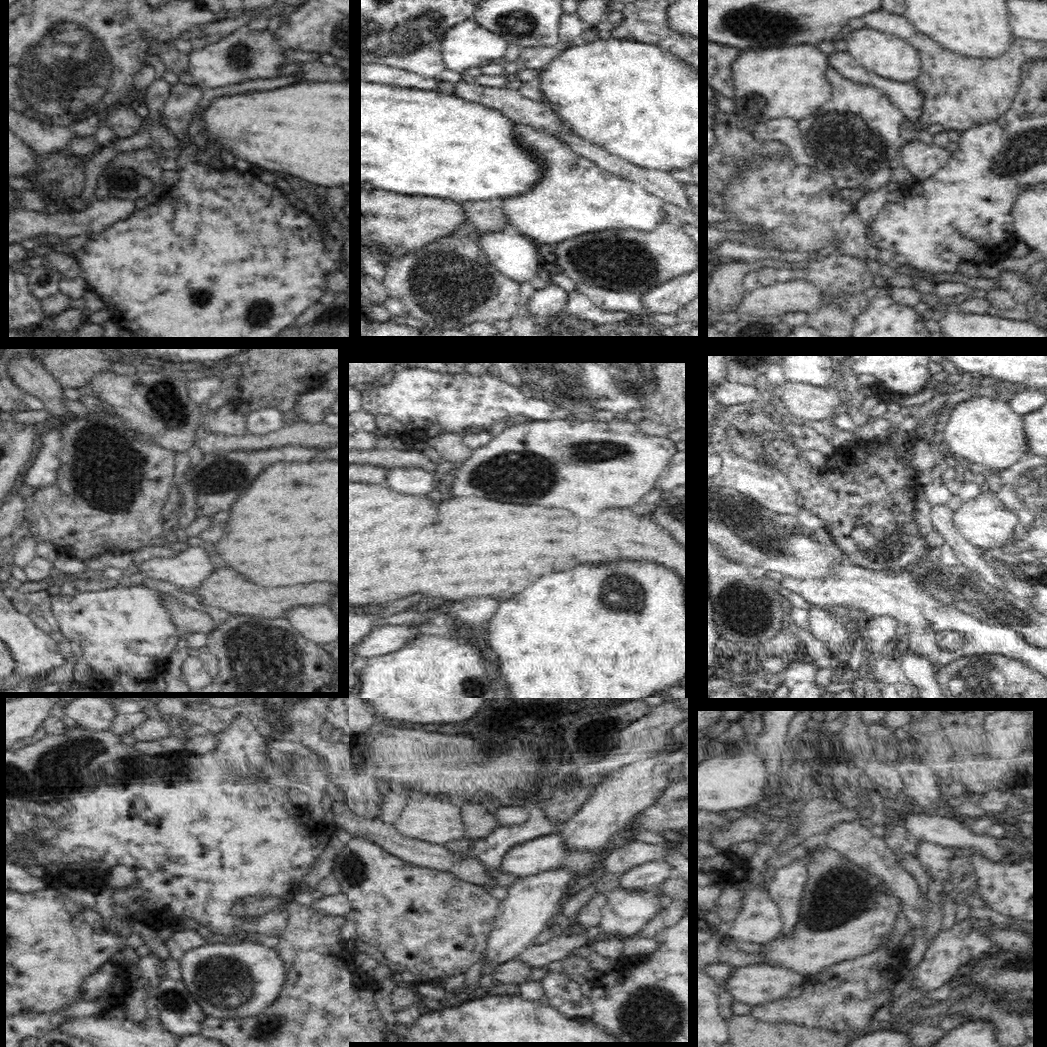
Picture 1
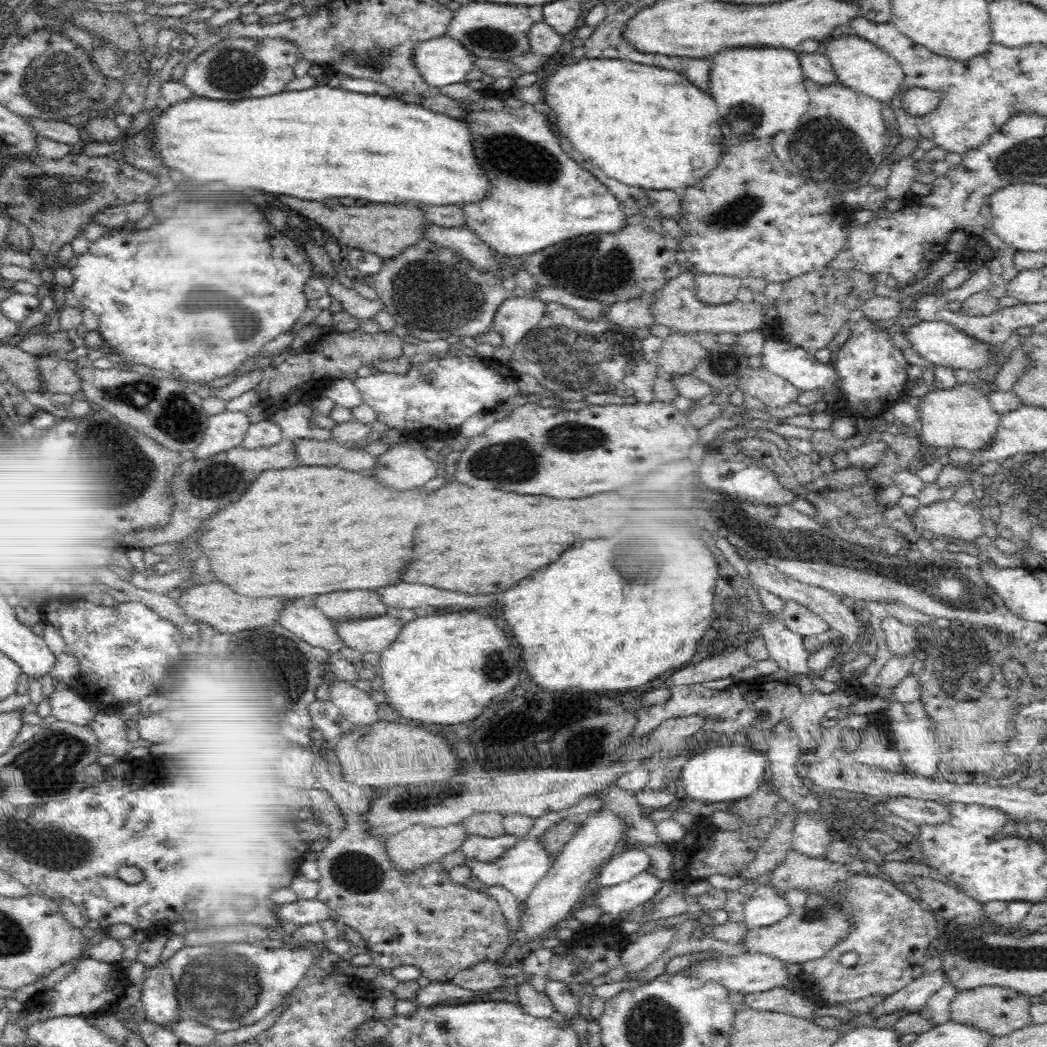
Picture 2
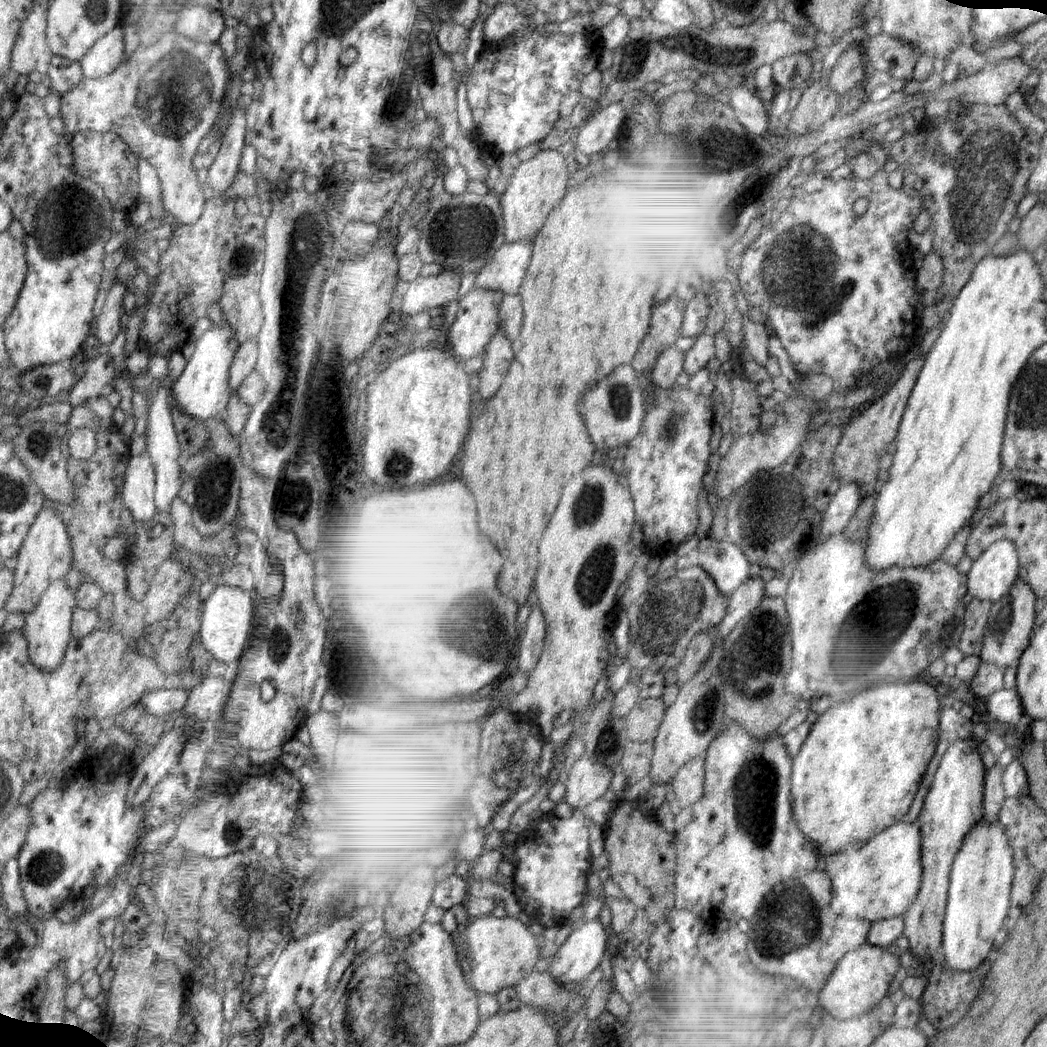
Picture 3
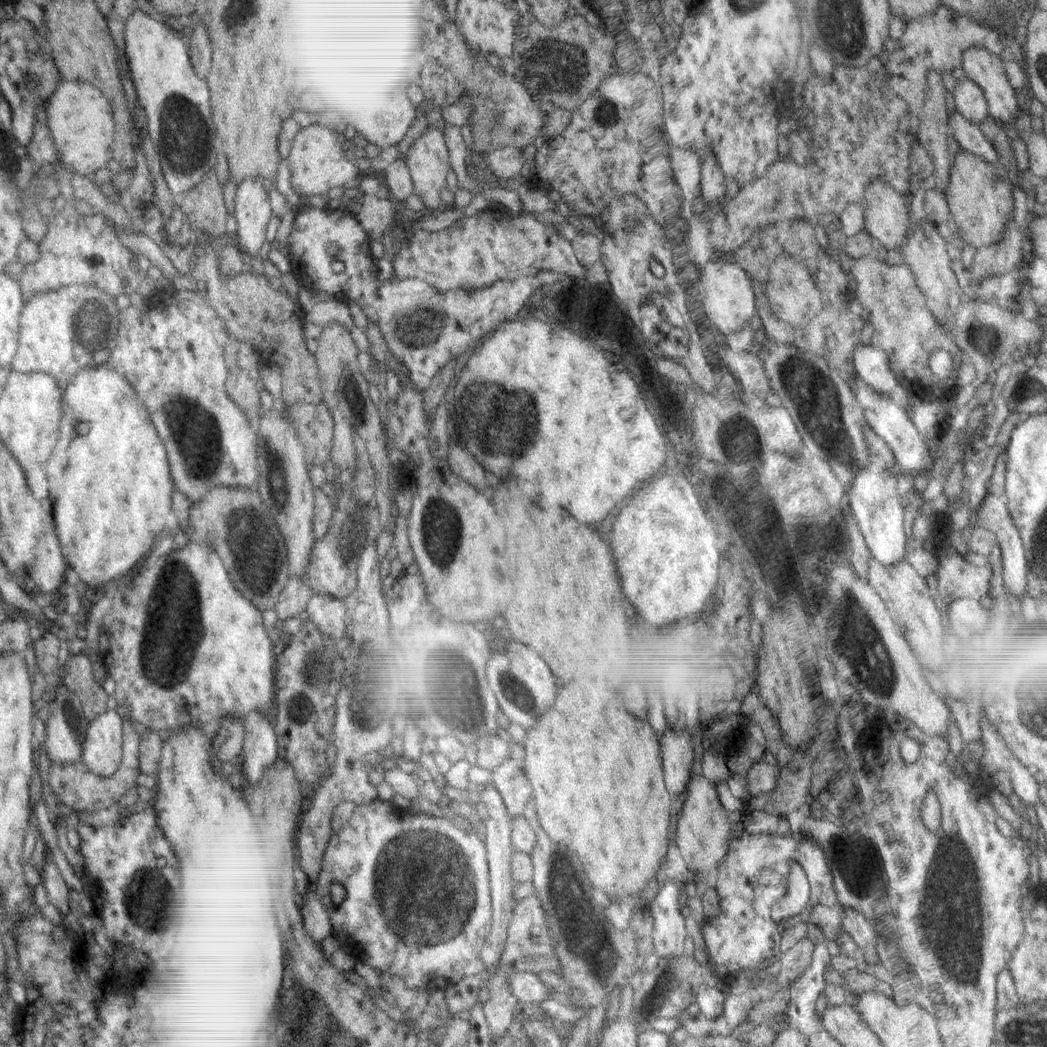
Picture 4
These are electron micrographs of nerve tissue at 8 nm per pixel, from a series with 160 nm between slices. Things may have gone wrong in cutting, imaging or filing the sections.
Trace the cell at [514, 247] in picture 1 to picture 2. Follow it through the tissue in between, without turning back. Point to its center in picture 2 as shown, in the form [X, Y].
[461, 240]

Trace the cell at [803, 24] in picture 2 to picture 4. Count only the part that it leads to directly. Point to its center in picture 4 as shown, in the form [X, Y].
[29, 543]

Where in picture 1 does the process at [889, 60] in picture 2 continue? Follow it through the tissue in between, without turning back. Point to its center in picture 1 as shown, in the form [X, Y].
[892, 57]

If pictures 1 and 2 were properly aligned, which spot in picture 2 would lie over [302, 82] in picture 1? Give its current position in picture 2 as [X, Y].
[294, 94]

